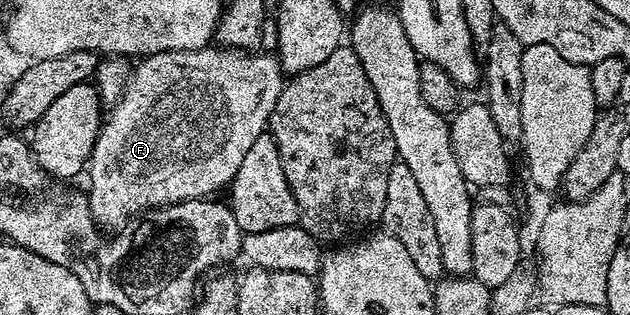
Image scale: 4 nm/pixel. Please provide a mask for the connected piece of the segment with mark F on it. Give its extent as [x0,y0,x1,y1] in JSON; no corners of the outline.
[87,48,283,228]

